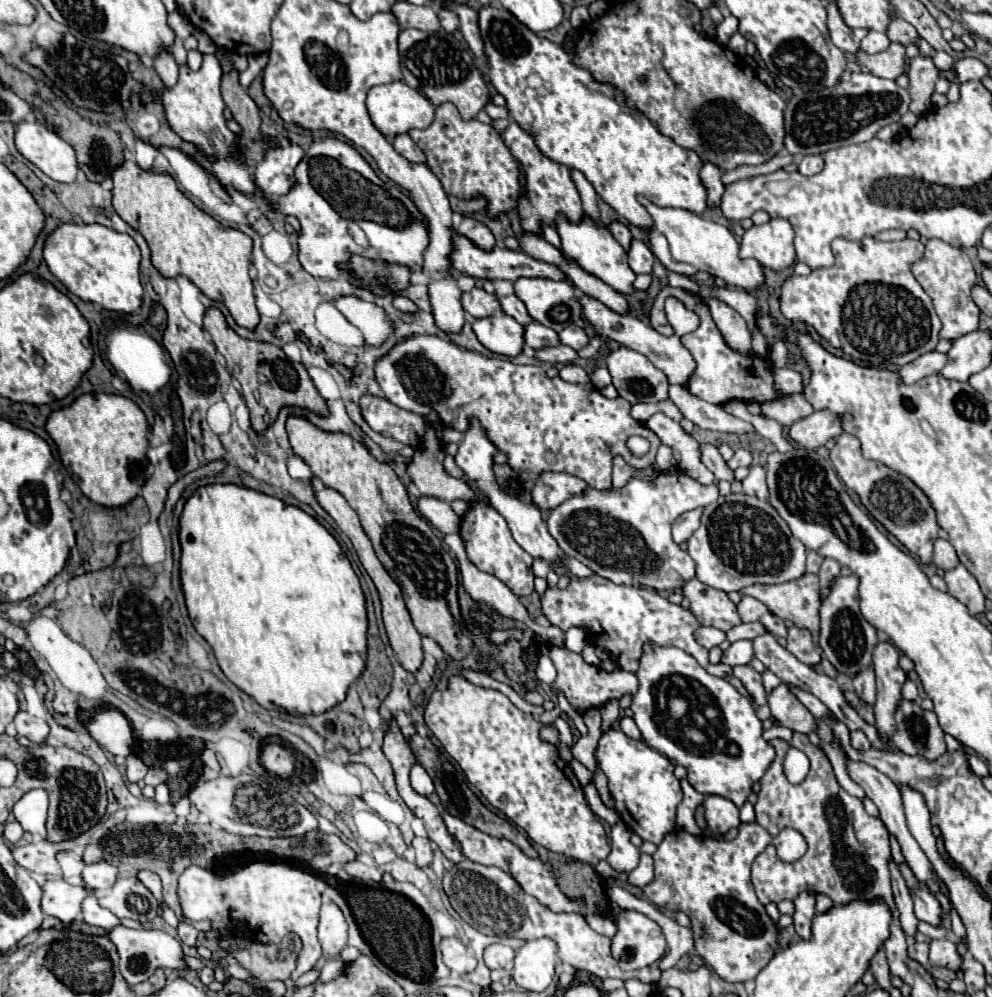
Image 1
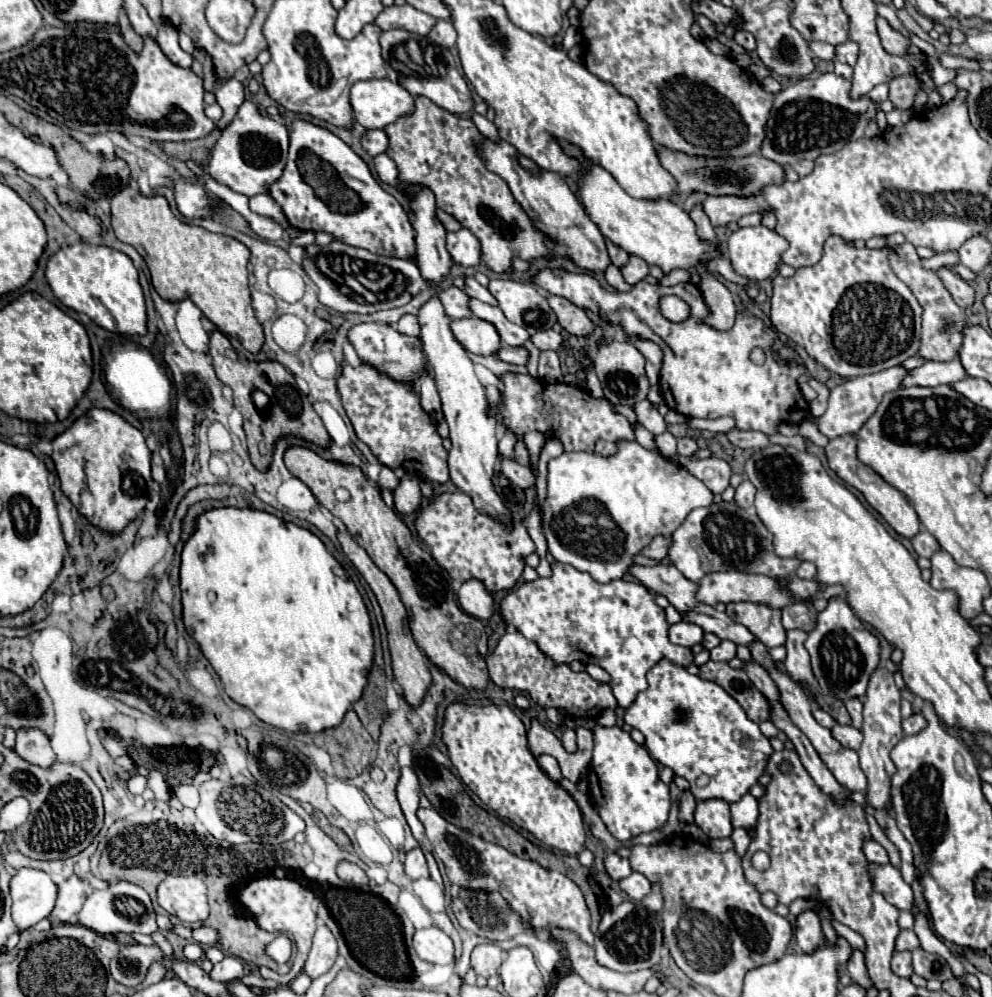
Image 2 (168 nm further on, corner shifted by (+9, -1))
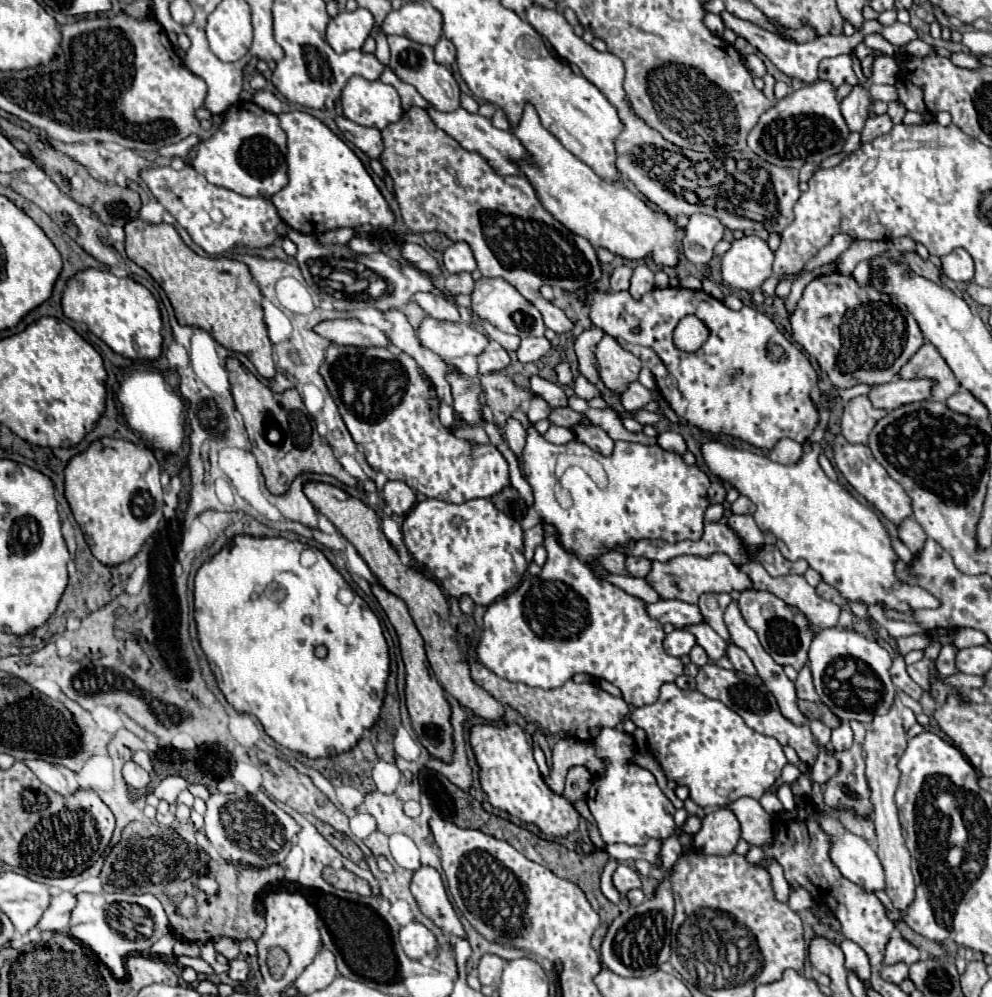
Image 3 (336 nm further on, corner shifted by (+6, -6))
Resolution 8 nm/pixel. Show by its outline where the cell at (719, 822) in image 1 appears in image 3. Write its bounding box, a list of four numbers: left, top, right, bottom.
[694,808,740,856]

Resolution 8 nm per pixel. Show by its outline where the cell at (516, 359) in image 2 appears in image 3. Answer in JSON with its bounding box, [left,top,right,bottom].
[478,342,510,374]

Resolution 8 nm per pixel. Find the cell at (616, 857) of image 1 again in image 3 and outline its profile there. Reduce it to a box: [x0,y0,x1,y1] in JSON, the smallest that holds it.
[614,864,642,894]

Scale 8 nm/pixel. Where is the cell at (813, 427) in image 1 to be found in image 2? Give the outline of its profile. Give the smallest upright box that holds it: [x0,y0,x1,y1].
[807,365,907,439]

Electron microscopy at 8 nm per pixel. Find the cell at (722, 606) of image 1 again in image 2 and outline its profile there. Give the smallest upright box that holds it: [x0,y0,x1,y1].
[629,565,699,615]

